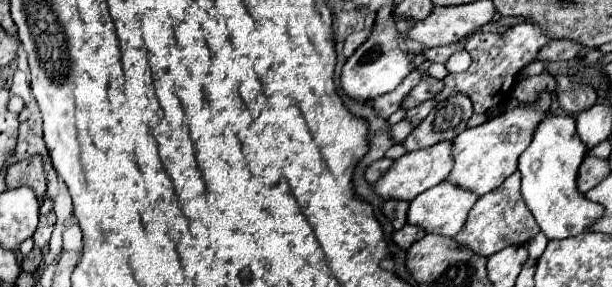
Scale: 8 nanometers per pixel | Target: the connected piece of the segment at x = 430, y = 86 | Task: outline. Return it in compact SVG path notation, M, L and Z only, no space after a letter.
M429 75L423 77L423 81L409 93L409 97L405 99L403 103L403 109L411 109L411 107L417 107L419 103L423 101L429 101L433 97L437 97L437 93L443 89L443 81L439 79L433 79Z

